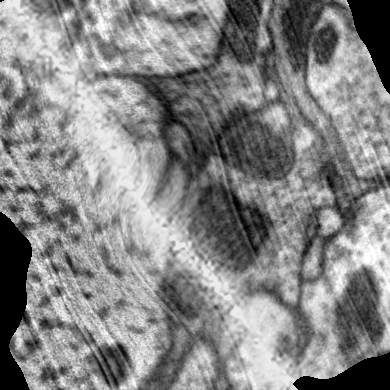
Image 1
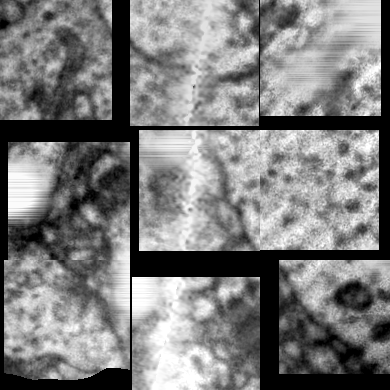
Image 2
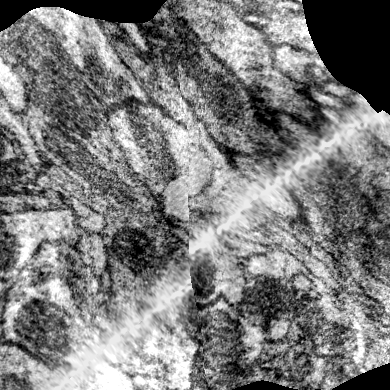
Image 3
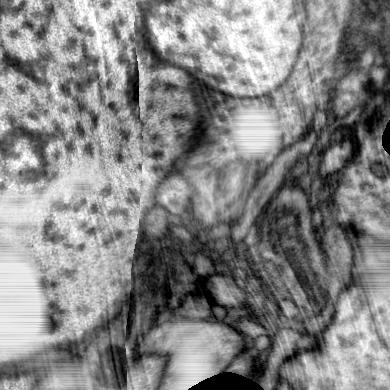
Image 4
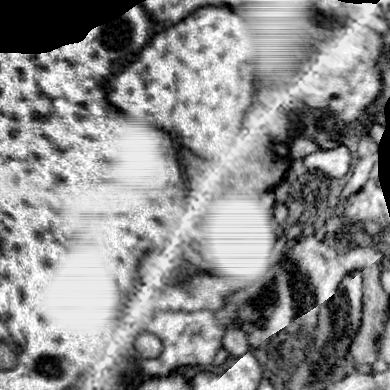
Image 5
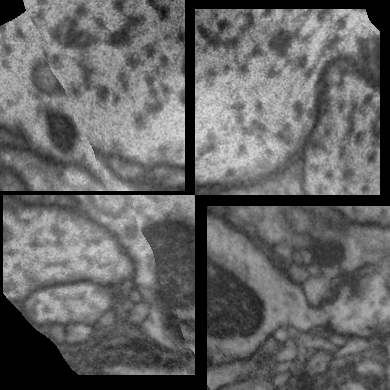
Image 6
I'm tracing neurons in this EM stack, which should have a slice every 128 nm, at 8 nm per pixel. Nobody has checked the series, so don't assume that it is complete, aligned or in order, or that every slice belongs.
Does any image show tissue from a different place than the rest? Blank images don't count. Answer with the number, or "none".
3

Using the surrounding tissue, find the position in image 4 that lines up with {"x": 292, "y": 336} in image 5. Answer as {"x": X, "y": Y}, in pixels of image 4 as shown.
{"x": 269, "y": 318}

